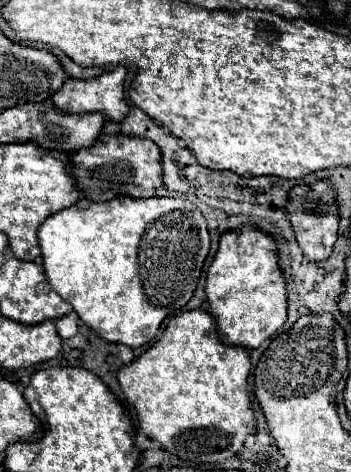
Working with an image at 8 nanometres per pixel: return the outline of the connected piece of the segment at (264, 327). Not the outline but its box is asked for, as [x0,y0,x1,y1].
[204,227,286,349]

